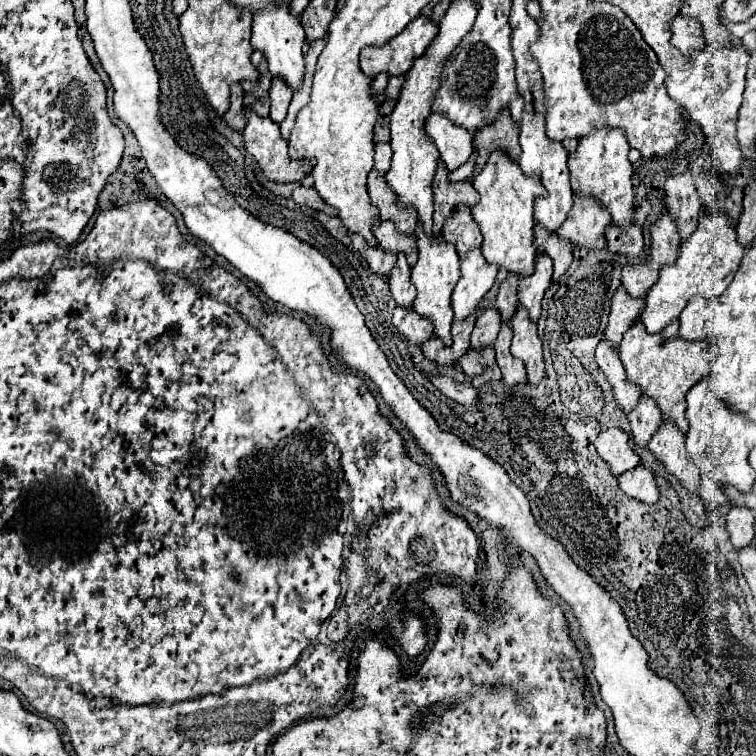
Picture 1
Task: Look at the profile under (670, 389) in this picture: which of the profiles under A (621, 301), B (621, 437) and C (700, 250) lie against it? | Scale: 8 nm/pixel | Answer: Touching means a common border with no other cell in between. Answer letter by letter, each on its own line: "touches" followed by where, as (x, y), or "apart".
A: touches (626, 331)
B: apart
C: touches (655, 332)

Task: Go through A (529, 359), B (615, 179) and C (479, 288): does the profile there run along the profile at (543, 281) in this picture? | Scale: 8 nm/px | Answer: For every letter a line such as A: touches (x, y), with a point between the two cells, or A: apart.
A: touches (528, 312)
B: apart
C: apart

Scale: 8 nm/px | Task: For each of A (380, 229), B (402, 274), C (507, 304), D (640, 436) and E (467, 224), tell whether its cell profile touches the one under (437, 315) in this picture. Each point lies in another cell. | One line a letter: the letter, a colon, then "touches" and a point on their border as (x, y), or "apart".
A: touches (417, 249)
B: touches (414, 285)
C: apart
D: apart
E: touches (451, 243)

